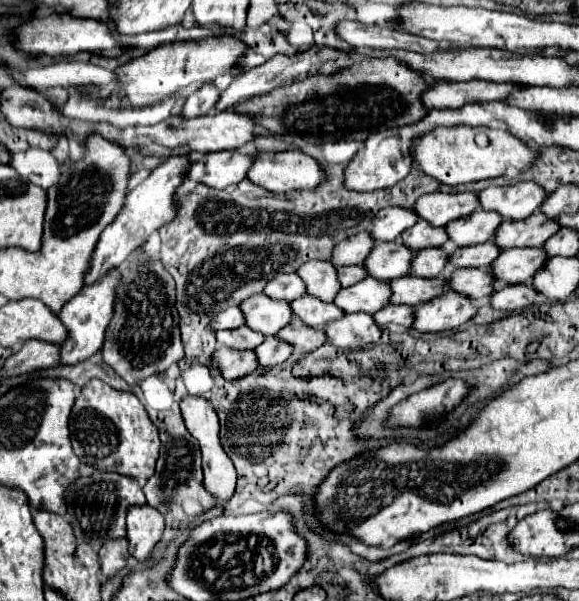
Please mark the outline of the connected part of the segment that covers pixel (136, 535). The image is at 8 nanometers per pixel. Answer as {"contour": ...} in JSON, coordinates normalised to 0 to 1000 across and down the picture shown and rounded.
{"contour":[[[226,840],[219,850],[219,900],[223,920],[240,930],[254,933],[268,903],[278,897],[285,877],[282,857],[261,840]]]}

